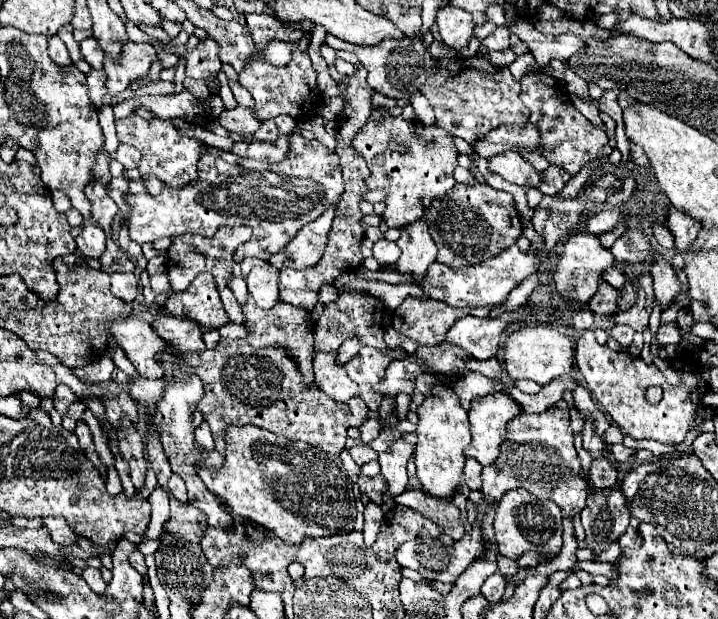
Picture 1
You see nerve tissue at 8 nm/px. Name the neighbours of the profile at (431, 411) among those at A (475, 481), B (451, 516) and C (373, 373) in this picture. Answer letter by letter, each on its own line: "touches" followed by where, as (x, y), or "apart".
A: touches (462, 471)
B: touches (432, 495)
C: apart

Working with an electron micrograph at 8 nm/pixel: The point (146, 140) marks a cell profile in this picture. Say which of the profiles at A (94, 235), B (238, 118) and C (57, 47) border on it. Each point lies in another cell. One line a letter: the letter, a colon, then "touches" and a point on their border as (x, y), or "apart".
A: apart
B: apart
C: apart

